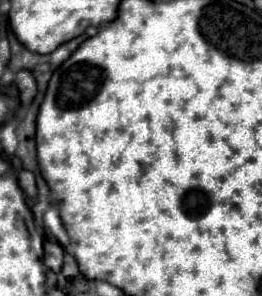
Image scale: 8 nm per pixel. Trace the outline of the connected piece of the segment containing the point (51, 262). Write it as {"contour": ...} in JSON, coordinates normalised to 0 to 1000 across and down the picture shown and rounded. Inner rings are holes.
{"contour":[[[172,814],[172,895],[210,922],[225,922],[240,895],[240,855],[248,848],[218,814]]]}

